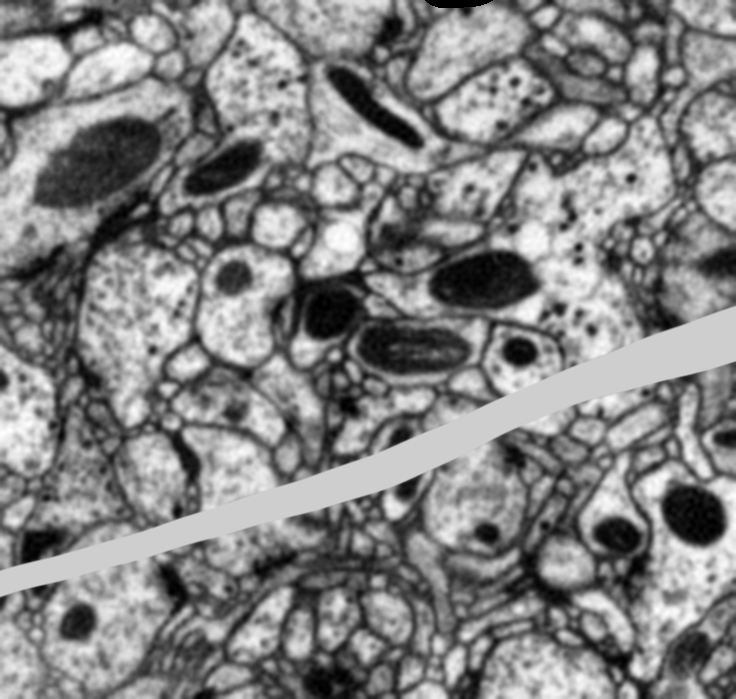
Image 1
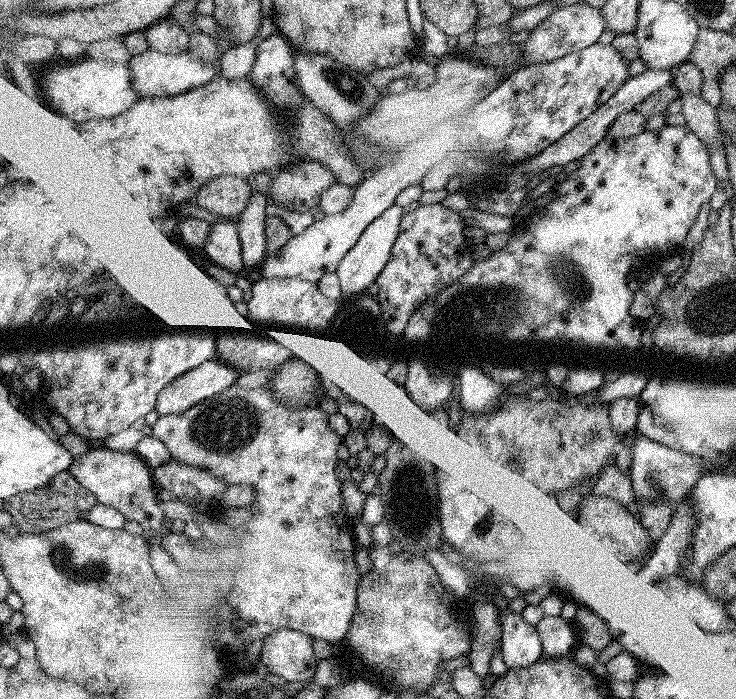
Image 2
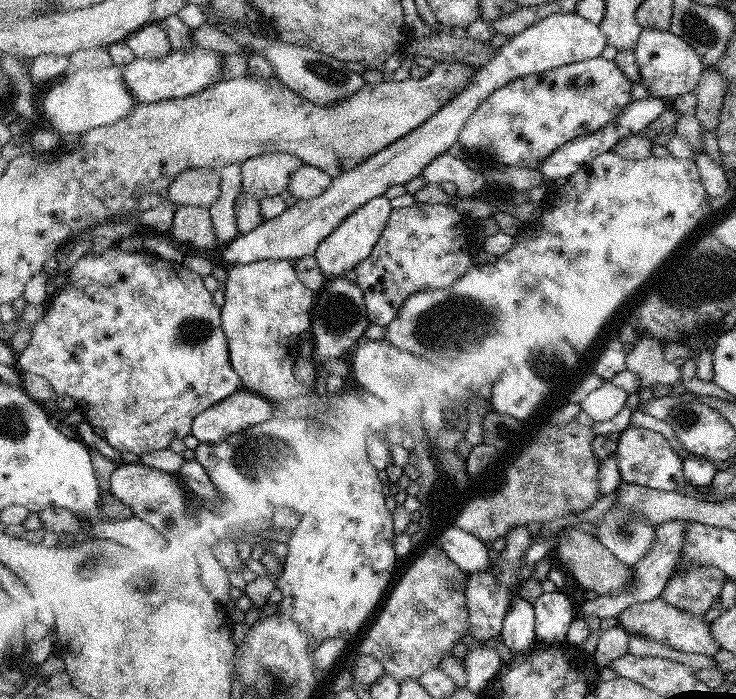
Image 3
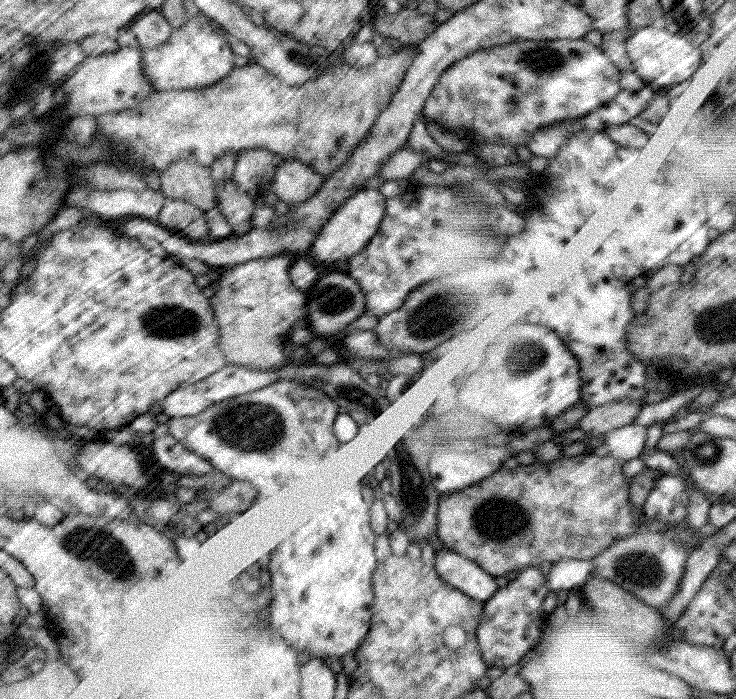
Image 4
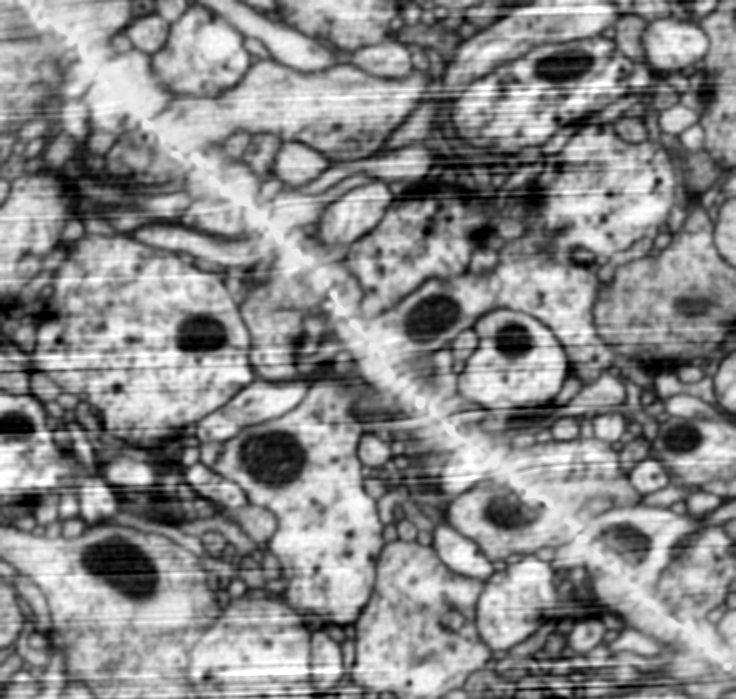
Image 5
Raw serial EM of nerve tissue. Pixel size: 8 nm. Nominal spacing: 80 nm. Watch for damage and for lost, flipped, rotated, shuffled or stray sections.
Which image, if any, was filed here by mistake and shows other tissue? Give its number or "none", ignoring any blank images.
none

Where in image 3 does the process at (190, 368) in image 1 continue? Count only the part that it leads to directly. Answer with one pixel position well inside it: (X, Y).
(243, 409)

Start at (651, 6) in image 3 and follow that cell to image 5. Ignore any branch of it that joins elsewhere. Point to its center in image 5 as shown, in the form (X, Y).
(652, 4)

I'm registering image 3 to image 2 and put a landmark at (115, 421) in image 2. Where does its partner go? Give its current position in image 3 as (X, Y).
(153, 438)

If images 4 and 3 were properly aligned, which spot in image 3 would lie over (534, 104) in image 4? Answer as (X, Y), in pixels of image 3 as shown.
(563, 128)

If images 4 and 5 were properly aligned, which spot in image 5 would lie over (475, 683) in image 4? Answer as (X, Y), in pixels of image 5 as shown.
(470, 668)

